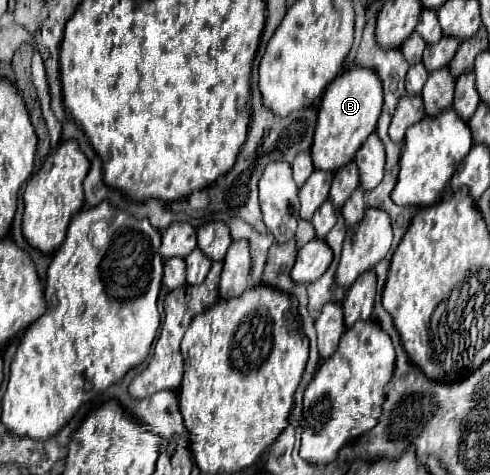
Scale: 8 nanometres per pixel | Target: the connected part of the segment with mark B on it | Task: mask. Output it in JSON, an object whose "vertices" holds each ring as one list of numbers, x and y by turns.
{"vertices":[[355,66,339,74,327,86,321,100,315,138,311,146,311,158,315,162,315,168,335,172,347,162,351,162,355,158,355,152,367,140,367,136,375,132,377,118,381,114,381,104,383,104,383,86,379,86,379,76,375,76,371,68]]}

